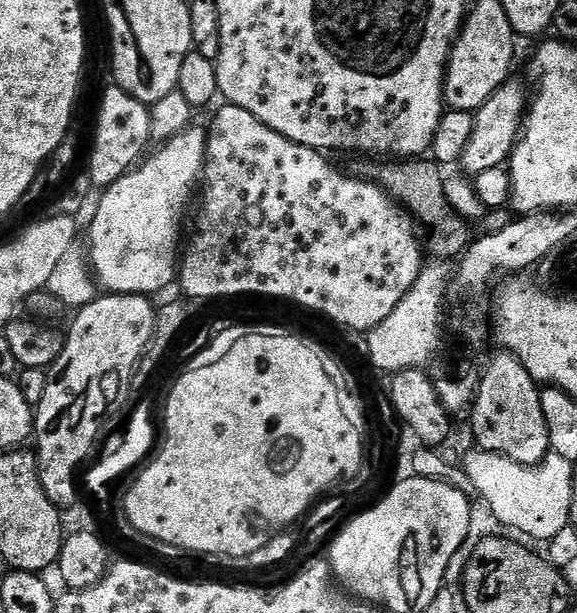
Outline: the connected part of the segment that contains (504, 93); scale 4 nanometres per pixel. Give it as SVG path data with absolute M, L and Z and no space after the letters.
M517 77L507 79L488 101L484 101L482 108L473 112L474 129L472 138L468 141L468 149L464 149L460 160L460 167L463 167L467 176L473 177L480 173L485 173L488 169L509 164L510 155L514 151L514 146L518 144L523 126L526 121L528 104L532 98L531 92L526 91L526 87Z

